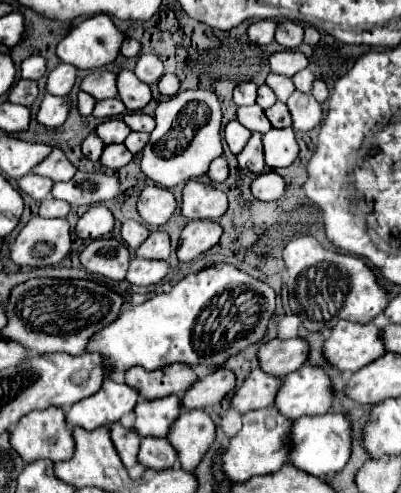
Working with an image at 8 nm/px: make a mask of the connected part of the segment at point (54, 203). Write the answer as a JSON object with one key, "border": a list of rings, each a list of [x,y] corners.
{"border":[[[52,196],[42,200],[42,204],[40,204],[40,216],[44,216],[44,218],[66,218],[68,212],[70,212],[70,204],[62,202],[58,198],[52,198]]]}

